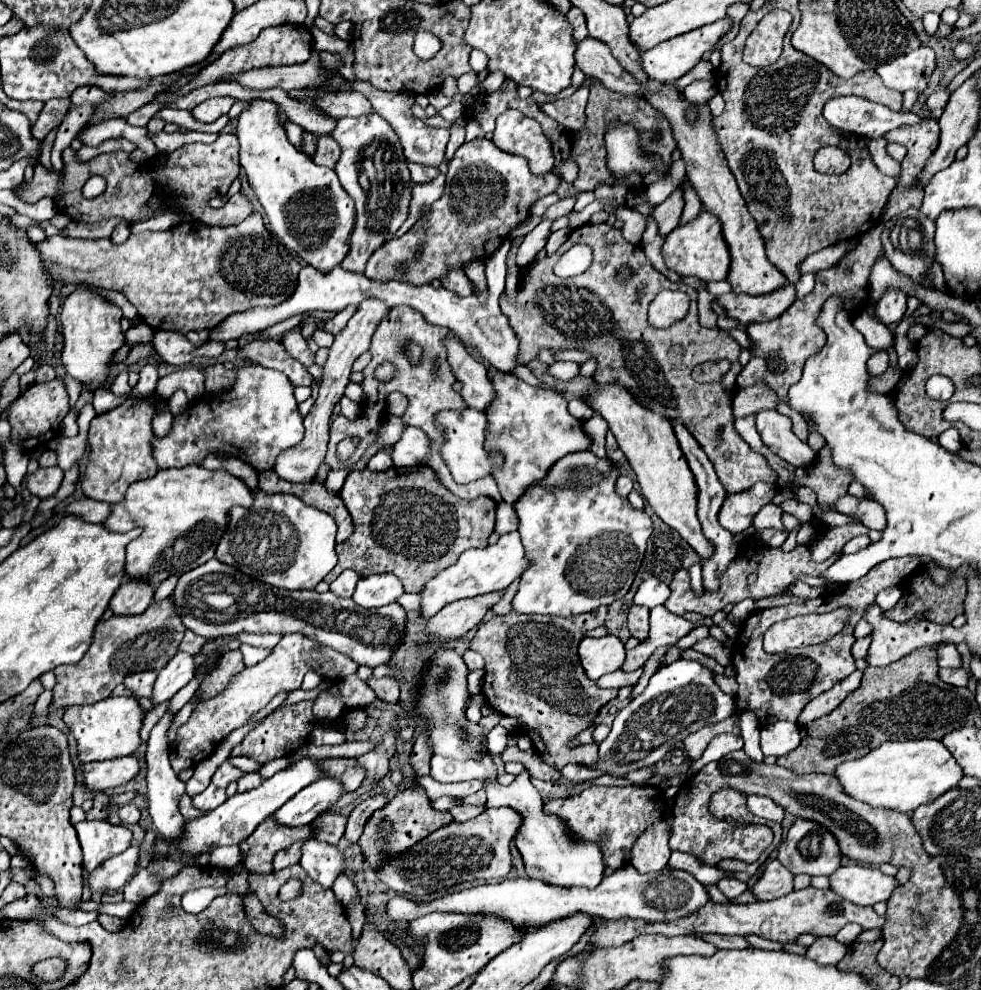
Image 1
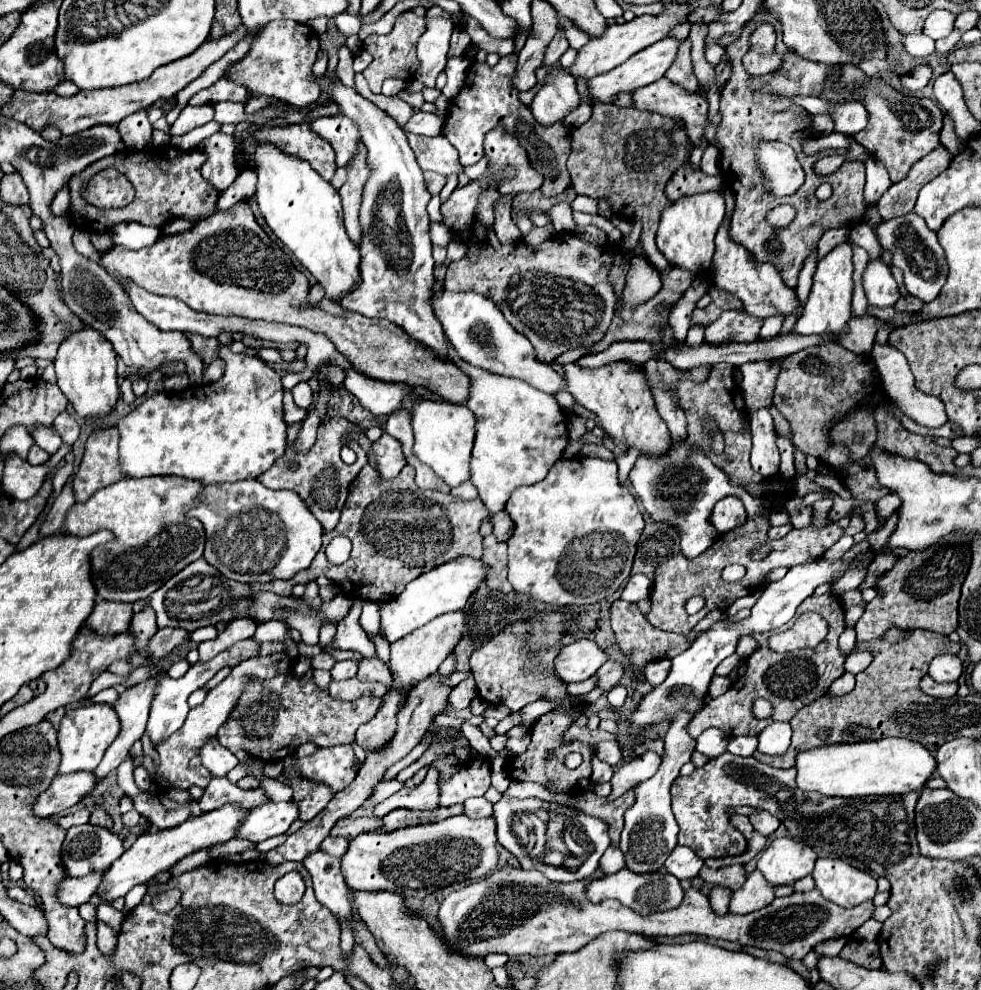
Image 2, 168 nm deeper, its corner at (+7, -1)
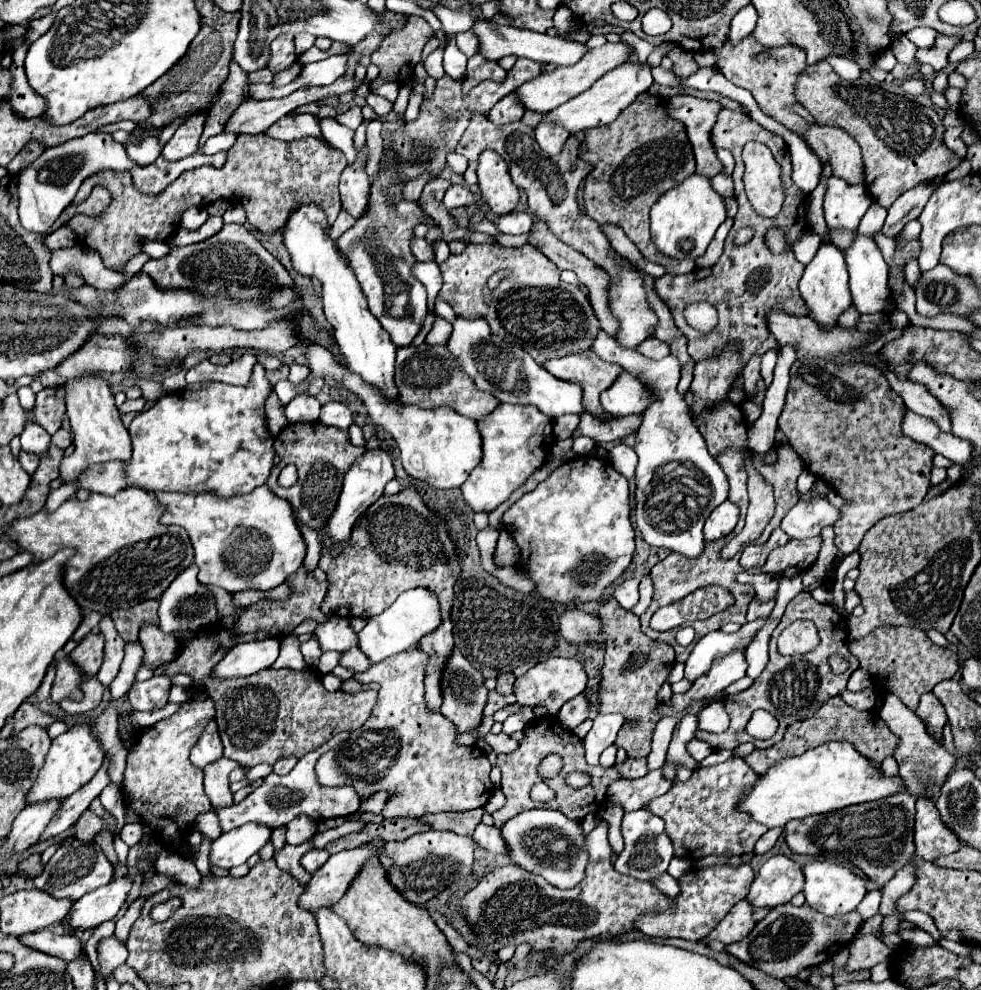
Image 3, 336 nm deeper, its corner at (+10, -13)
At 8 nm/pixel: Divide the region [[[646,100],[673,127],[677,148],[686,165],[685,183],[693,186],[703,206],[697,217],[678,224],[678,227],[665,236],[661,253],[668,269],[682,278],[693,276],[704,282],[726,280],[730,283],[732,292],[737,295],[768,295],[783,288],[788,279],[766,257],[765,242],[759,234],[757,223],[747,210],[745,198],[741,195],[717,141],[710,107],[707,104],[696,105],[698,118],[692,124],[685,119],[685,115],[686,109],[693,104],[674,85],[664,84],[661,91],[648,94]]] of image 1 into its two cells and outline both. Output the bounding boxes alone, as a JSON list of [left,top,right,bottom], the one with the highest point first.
[[646,84,788,296],[661,207,731,282]]

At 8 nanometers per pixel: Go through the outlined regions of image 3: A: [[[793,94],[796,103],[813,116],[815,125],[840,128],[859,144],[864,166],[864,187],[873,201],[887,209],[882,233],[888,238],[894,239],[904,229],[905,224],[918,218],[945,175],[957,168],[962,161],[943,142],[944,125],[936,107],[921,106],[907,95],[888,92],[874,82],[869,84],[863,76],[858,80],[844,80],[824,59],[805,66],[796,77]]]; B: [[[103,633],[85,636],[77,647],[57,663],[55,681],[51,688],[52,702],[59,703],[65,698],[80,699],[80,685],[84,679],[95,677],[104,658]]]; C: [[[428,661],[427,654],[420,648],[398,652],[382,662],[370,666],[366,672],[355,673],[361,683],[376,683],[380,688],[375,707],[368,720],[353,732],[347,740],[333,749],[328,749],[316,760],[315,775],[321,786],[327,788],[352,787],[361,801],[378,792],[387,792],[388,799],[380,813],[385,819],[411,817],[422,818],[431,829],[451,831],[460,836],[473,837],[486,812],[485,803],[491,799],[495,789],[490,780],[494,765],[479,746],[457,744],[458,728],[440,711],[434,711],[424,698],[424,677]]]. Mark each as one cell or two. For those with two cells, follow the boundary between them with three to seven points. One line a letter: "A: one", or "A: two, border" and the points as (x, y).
A: two, border (939, 182), (919, 184), (907, 189), (887, 209)
B: two, border (68, 656), (68, 659), (80, 672), (83, 679)
C: two, border (483, 807), (460, 811), (439, 811), (425, 814), (421, 817)

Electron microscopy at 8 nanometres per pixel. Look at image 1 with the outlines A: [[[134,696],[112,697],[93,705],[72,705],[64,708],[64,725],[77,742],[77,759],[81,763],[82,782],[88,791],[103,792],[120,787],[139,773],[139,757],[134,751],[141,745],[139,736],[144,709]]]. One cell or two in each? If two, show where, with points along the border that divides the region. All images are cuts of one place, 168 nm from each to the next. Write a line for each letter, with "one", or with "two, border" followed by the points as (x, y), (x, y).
A: two, border (133, 754), (107, 759), (81, 764)

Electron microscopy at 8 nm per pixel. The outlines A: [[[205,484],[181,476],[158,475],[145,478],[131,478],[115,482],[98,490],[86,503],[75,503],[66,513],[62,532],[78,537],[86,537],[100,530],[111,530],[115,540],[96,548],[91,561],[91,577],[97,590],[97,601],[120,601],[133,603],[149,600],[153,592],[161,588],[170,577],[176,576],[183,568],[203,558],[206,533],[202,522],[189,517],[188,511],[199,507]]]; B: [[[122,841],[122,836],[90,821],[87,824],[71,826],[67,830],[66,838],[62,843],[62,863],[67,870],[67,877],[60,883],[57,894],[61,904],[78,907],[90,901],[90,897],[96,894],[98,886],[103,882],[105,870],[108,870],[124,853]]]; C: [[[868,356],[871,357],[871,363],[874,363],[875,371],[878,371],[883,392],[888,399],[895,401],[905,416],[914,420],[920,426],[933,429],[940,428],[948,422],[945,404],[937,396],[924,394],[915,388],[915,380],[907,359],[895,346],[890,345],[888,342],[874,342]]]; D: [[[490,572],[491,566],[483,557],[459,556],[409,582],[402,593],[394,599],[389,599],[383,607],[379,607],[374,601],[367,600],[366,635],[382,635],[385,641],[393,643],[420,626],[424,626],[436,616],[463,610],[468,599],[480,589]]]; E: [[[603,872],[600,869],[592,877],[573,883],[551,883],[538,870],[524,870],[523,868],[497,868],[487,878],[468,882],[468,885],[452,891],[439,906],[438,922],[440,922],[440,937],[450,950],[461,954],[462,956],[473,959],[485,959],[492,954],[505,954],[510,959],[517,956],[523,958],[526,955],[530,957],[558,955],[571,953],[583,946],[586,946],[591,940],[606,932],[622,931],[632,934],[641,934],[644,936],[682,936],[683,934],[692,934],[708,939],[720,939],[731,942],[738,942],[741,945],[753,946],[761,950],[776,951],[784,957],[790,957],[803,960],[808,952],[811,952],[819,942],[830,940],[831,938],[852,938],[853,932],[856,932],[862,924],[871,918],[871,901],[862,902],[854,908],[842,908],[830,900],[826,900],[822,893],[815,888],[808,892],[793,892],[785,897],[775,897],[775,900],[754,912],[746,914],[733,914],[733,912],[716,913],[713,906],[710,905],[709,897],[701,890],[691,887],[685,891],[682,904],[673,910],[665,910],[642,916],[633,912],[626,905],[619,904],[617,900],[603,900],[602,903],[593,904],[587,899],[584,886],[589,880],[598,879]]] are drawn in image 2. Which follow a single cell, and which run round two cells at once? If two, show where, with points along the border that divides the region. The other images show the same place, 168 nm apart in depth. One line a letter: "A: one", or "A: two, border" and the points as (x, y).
A: one
B: two, border (104, 871), (89, 871), (85, 875), (67, 877)
C: one
D: two, border (381, 607), (379, 610), (381, 634)
E: one

